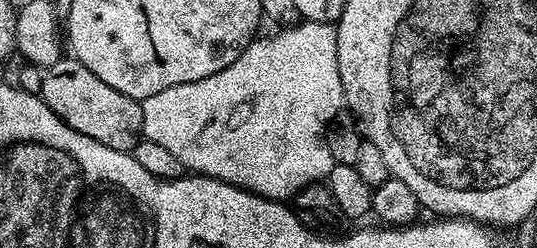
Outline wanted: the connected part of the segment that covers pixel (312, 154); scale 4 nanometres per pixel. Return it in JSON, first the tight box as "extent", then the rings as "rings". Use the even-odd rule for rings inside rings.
{"extent":[140,68,345,203],"rings":[[[222,68],[222,72],[214,72],[214,76],[206,76],[190,84],[178,84],[174,88],[165,88],[163,92],[154,92],[154,96],[140,102],[142,108],[142,134],[145,139],[154,144],[162,144],[180,163],[185,171],[193,174],[205,174],[207,178],[222,180],[226,184],[234,184],[243,190],[254,192],[258,196],[270,199],[271,202],[287,203],[295,199],[296,193],[311,186],[313,182],[324,182],[334,165],[328,147],[327,132],[337,114],[345,109],[344,85],[342,76],[332,78],[332,70],[232,70]]]}

